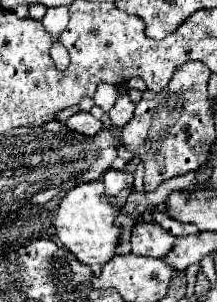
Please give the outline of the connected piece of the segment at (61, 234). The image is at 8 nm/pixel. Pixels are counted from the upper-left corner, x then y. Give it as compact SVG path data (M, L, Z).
M90 181L74 187L58 207L58 217L54 221L56 235L62 241L62 245L72 251L80 263L90 265L94 275L102 271L102 265L110 261L120 245L122 229L114 225L116 217L120 215L120 209L114 207L112 199L104 193L102 181Z

